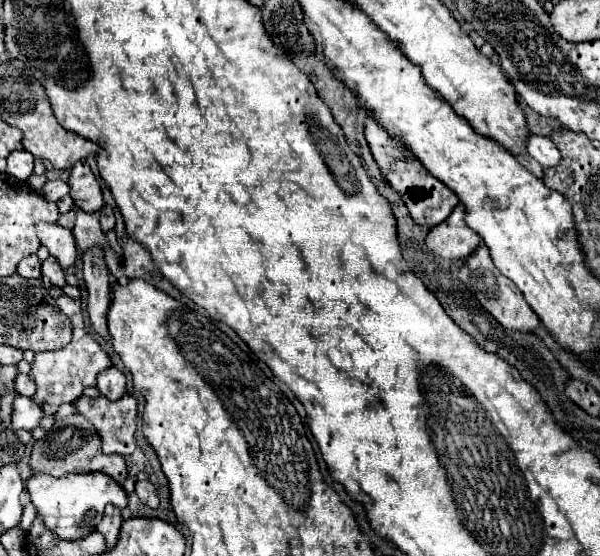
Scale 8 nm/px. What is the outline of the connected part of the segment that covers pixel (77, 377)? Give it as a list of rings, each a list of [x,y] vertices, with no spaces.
[[[63,294],[61,298],[55,300],[55,303],[61,308],[61,312],[71,321],[73,326],[73,342],[69,342],[61,350],[39,352],[39,356],[31,364],[33,368],[29,372],[31,380],[37,384],[37,392],[35,392],[33,400],[43,408],[43,412],[47,416],[55,414],[57,408],[63,402],[75,402],[83,394],[83,388],[97,384],[97,374],[99,372],[111,368],[111,358],[101,350],[101,346],[87,332],[81,300],[73,300],[73,298]]]

